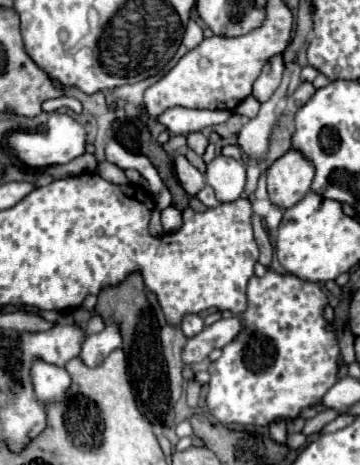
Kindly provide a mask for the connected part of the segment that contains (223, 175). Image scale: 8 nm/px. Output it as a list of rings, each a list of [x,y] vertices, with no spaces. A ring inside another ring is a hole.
[[[215,156],[207,164],[207,184],[213,186],[219,202],[233,202],[245,186],[245,166],[239,160]]]

